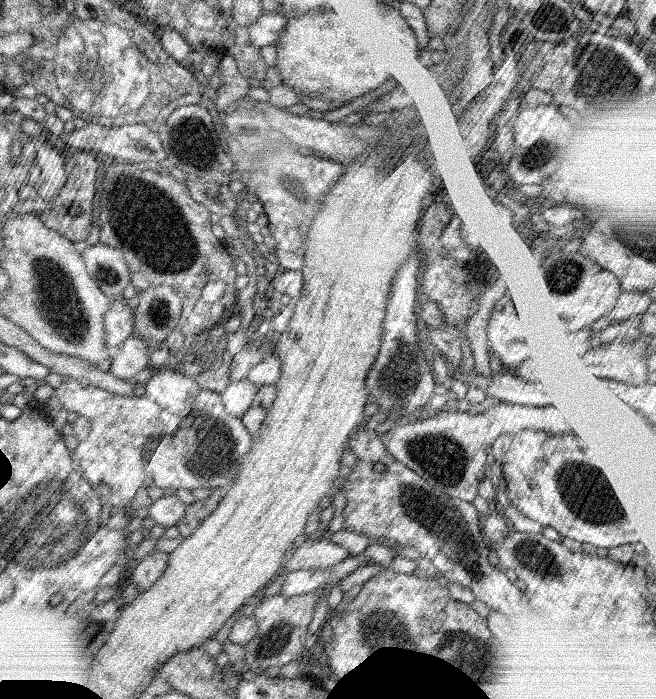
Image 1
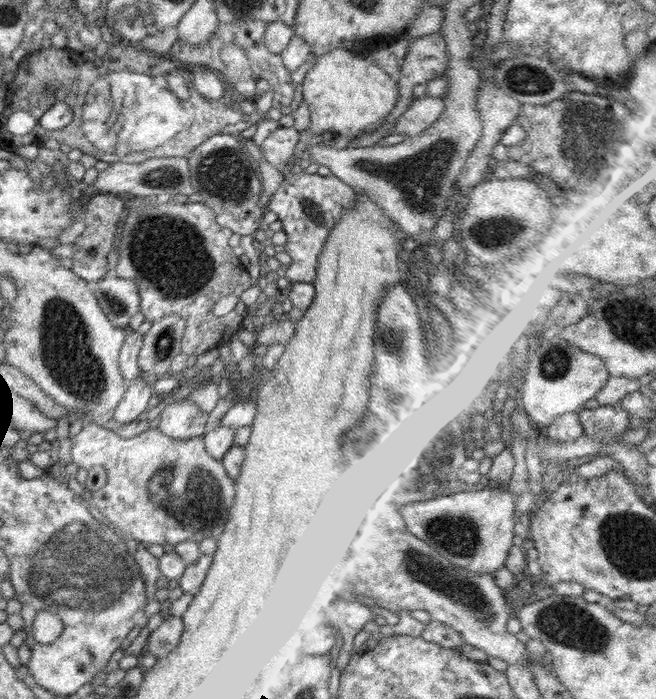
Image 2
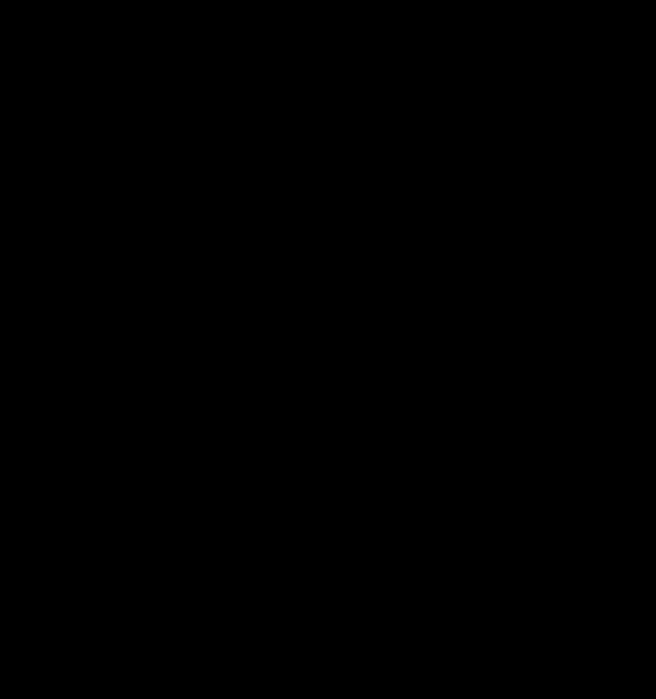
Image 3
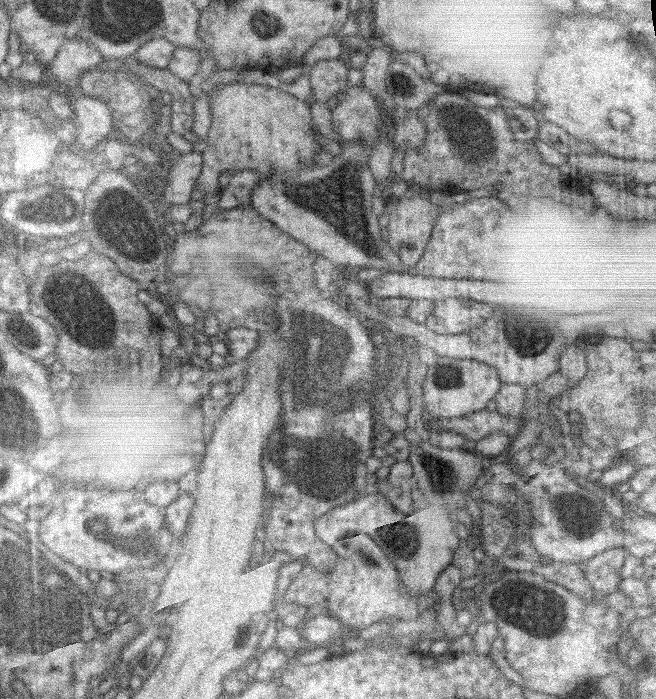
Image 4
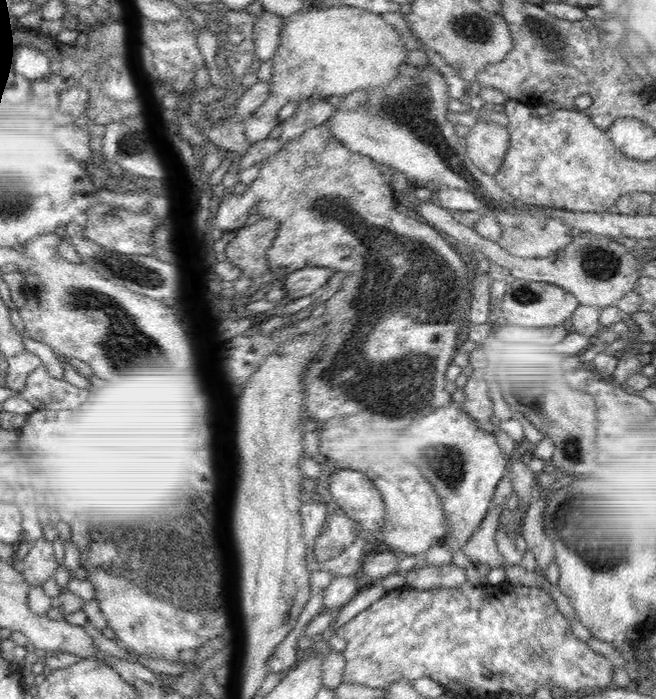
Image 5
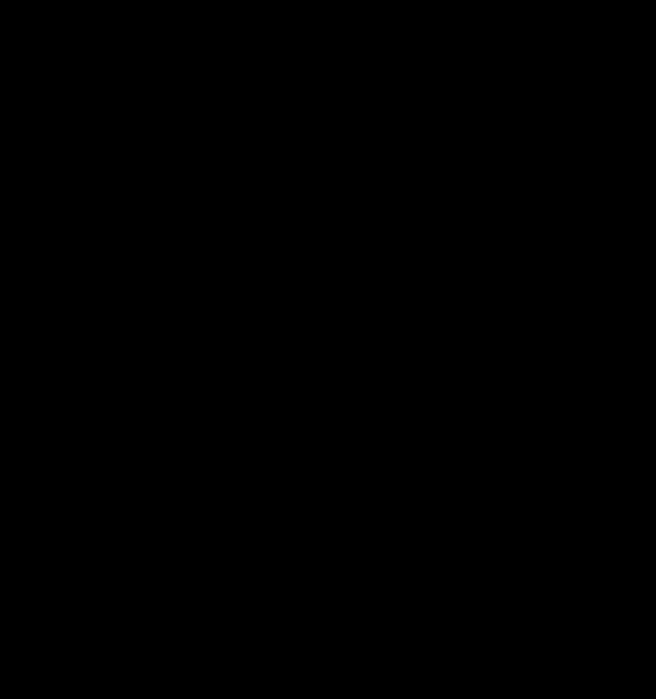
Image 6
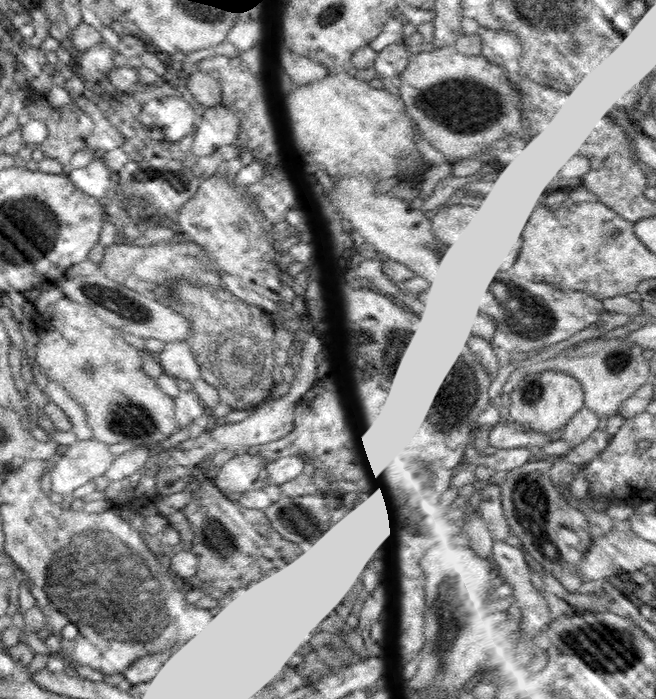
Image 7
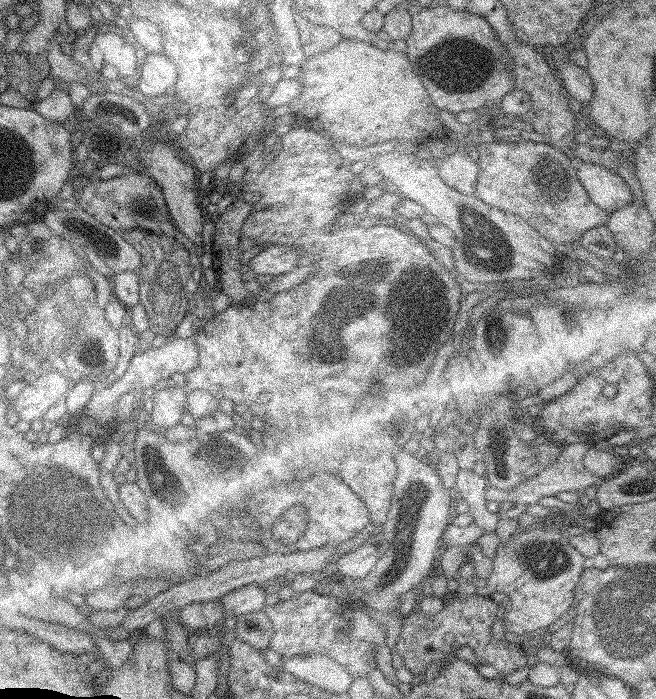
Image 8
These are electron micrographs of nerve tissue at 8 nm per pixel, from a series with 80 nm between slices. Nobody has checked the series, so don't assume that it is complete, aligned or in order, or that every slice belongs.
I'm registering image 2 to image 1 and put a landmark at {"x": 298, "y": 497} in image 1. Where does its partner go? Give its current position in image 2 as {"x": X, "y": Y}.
{"x": 283, "y": 547}

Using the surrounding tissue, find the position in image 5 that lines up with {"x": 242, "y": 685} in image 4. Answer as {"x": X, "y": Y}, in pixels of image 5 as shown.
{"x": 295, "y": 657}

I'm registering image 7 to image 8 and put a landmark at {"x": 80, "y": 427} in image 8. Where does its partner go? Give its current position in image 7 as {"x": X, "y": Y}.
{"x": 125, "y": 499}

